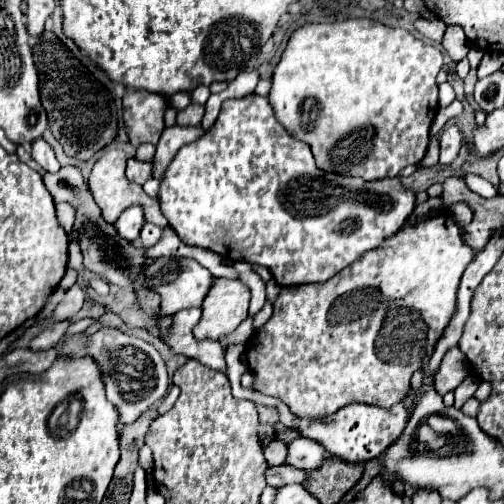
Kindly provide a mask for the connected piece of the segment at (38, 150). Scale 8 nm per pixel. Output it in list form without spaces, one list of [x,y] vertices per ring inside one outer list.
[[[41,137],[41,139],[35,139],[33,141],[33,151],[31,151],[33,159],[45,169],[45,171],[51,171],[51,173],[57,173],[61,169],[57,157],[55,157],[55,151],[51,149],[51,145]]]

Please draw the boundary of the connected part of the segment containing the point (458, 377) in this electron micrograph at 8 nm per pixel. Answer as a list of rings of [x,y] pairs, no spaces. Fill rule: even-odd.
[[[453,347],[443,357],[443,363],[435,375],[435,389],[445,395],[449,391],[455,391],[455,387],[469,375],[467,357],[459,351],[459,347]]]

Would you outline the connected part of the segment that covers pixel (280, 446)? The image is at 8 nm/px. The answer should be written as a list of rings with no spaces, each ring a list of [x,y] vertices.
[[[273,440],[263,445],[265,459],[270,466],[277,466],[285,463],[287,456],[287,445],[281,441]]]

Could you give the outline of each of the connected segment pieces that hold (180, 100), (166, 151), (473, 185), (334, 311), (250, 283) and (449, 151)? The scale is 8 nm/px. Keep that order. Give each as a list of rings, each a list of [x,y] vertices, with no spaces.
[[[177,93],[177,95],[171,95],[171,97],[169,97],[169,105],[171,105],[175,111],[183,111],[189,103],[191,103],[189,93]]]
[[[173,125],[173,127],[167,127],[157,143],[157,153],[155,153],[155,169],[153,169],[153,177],[155,179],[163,179],[163,171],[171,165],[171,159],[177,155],[177,151],[191,143],[191,141],[197,141],[201,135],[203,135],[203,127],[179,127],[179,125]]]
[[[467,173],[464,176],[465,183],[473,193],[485,197],[485,199],[493,199],[497,195],[497,189],[487,181],[483,179],[481,175],[475,175],[475,173]]]
[[[437,213],[435,217],[427,217],[421,223],[407,225],[403,231],[399,231],[391,239],[385,239],[379,247],[367,251],[361,259],[347,265],[343,271],[339,271],[327,283],[297,285],[297,287],[281,289],[281,293],[279,293],[279,297],[273,305],[271,319],[259,331],[253,333],[251,341],[249,341],[249,347],[247,347],[247,365],[255,375],[255,389],[265,393],[265,395],[279,397],[283,403],[289,405],[291,413],[295,413],[299,417],[305,417],[305,419],[329,417],[329,415],[333,415],[335,411],[339,411],[341,407],[345,407],[349,403],[367,403],[367,405],[377,405],[377,407],[385,407],[385,409],[401,403],[409,393],[411,375],[415,371],[423,369],[429,363],[437,341],[441,339],[445,327],[453,319],[455,309],[457,309],[457,289],[459,289],[461,275],[463,275],[465,267],[475,259],[475,255],[477,253],[467,245],[465,237],[463,237],[463,229],[455,223],[453,215],[451,213]]]
[[[233,263],[233,267],[237,271],[237,279],[251,289],[249,313],[255,315],[267,301],[267,297],[265,297],[265,281],[251,269],[249,263]]]
[[[457,123],[449,125],[443,133],[441,133],[441,139],[439,139],[439,145],[441,145],[441,159],[439,163],[441,165],[449,165],[455,161],[455,157],[459,155],[459,149],[463,145],[463,131]]]

